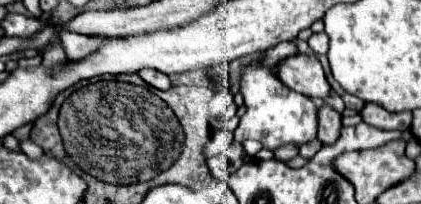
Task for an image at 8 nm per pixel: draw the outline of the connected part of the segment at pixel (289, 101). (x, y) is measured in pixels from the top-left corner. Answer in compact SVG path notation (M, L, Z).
M294 42L278 44L278 48L266 50L264 58L258 64L244 70L240 92L244 94L244 104L246 104L248 110L242 116L240 126L234 132L232 148L224 156L208 160L208 168L210 168L210 172L216 180L220 180L220 182L228 180L228 176L242 166L242 156L244 156L242 142L248 140L248 138L254 138L254 140L262 142L262 146L270 148L270 150L276 150L278 146L288 144L288 142L300 146L300 144L310 142L310 140L316 138L318 118L316 118L316 106L312 104L312 100L306 98L304 94L292 92L290 88L282 86L280 80L270 72L270 66L274 66L274 64L278 64L278 60L284 60L286 56L294 56L294 54L298 54Z

